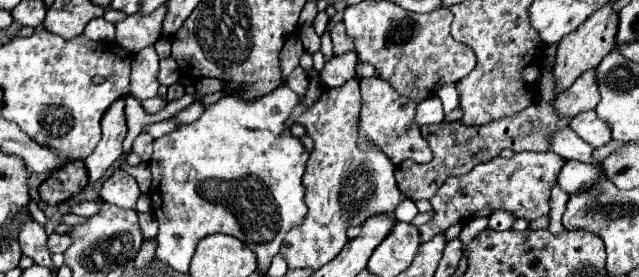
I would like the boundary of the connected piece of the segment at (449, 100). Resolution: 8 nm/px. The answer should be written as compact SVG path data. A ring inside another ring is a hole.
M455 83L442 87L437 96L442 101L445 114L450 113L459 106L460 98Z

